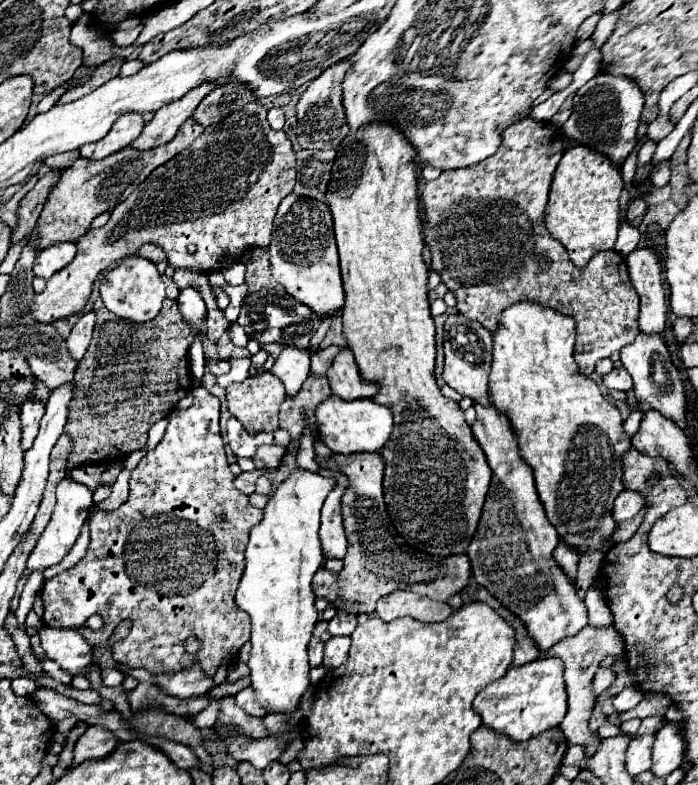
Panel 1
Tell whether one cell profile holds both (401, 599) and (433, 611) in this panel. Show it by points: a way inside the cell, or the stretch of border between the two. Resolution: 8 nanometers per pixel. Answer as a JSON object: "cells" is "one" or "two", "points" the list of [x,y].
{"cells":"one","points":[[410,599]]}

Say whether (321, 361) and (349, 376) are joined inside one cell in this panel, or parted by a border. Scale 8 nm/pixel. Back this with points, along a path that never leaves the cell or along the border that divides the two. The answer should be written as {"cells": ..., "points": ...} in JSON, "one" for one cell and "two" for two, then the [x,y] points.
{"cells":"two","points":[[327,377],[328,370],[330,369],[330,366],[332,365],[334,358],[338,355],[338,352],[340,352],[340,350],[343,349]]}

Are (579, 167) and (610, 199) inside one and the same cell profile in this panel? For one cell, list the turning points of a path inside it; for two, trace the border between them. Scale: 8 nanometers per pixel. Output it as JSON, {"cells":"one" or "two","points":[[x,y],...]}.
{"cells":"one","points":[[586,189],[607,185]]}

